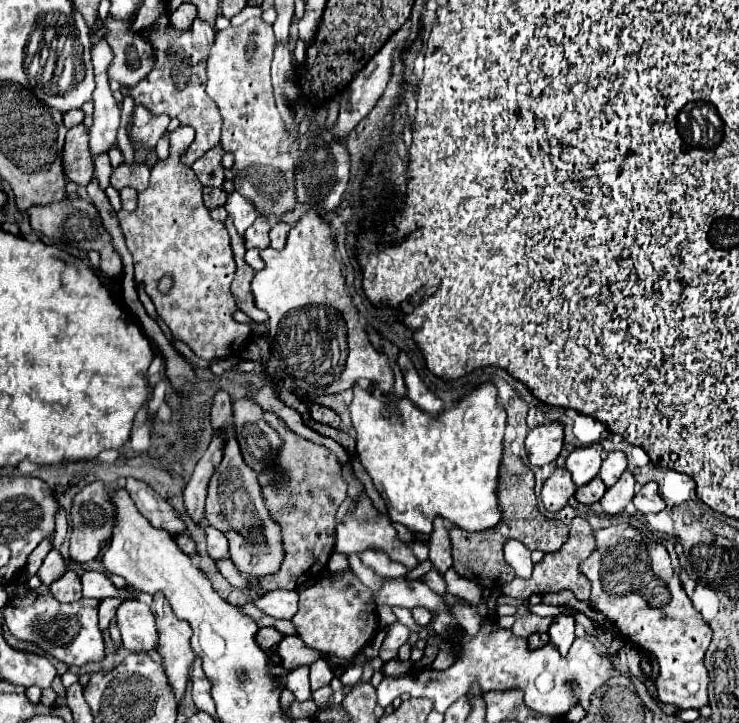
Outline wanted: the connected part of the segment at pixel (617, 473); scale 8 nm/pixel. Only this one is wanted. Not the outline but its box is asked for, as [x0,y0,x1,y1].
[599,450,627,488]

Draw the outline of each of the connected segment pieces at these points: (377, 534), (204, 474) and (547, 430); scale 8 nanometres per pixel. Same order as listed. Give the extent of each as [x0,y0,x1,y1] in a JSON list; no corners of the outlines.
[[335,512,417,570],[183,430,225,522],[525,420,563,466]]

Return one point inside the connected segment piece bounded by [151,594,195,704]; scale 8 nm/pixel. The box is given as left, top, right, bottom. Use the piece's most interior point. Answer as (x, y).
(173, 647)

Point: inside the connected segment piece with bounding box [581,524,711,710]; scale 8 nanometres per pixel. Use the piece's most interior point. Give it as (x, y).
(632, 582)

